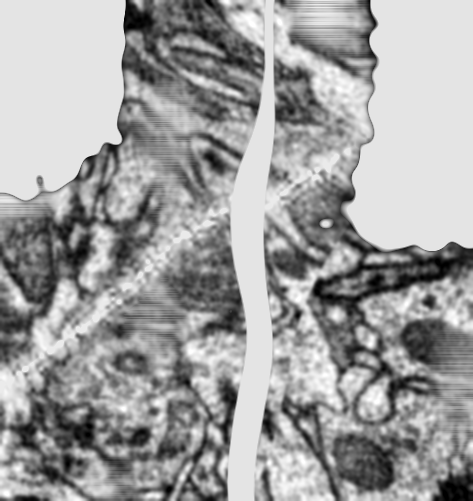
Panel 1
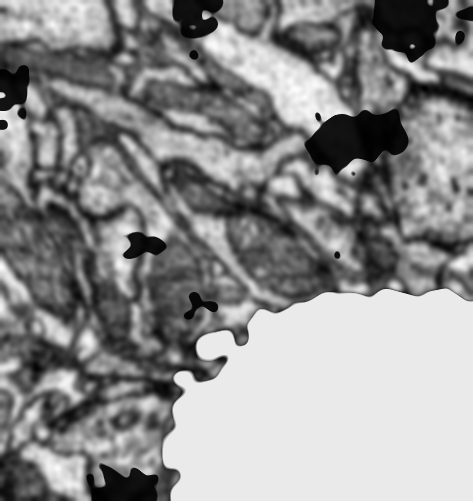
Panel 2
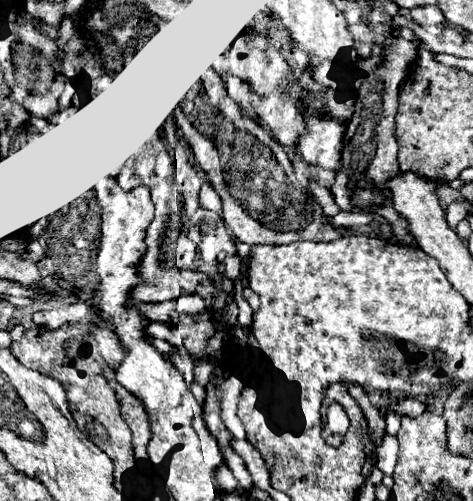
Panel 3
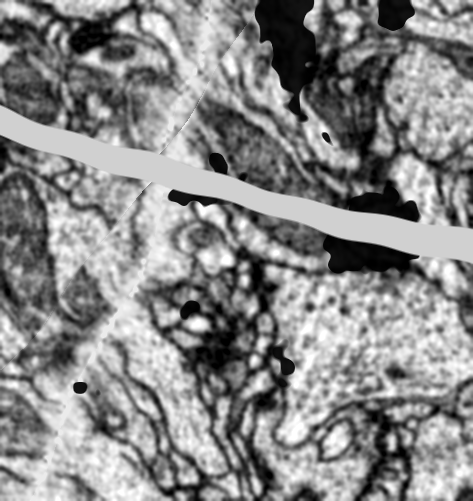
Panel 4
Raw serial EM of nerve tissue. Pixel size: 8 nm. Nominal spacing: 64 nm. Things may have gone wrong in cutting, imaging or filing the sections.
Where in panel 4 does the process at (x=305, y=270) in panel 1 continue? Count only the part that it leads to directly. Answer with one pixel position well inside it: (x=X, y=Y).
(x=200, y=240)

